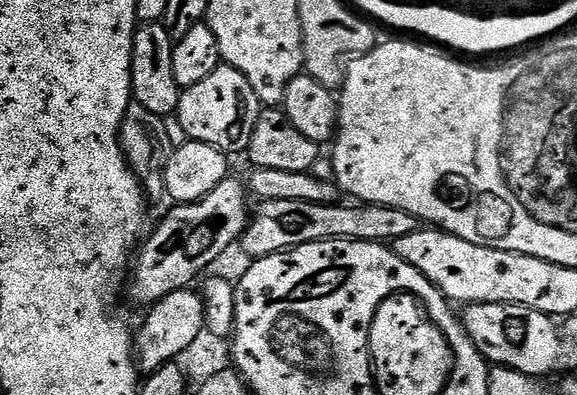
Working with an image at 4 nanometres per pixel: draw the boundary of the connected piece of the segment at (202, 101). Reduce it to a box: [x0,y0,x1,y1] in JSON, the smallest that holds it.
[177,63,261,155]

